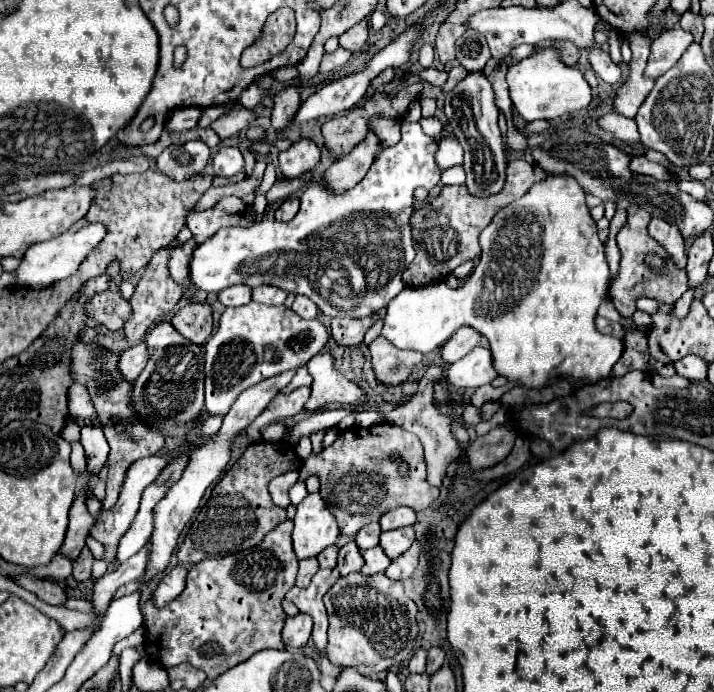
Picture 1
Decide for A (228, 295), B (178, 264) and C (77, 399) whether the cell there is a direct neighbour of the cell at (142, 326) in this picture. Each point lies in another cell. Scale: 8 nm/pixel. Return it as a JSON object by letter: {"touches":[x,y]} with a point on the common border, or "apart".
{"A":"apart","B":{"touches":[169,269]},"C":"apart"}

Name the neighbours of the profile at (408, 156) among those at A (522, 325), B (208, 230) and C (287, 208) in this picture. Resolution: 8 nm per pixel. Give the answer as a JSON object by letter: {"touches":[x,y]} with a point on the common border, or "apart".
{"A":{"touches":[391,299]},"B":{"touches":[227,227]},"C":{"touches":[294,216]}}

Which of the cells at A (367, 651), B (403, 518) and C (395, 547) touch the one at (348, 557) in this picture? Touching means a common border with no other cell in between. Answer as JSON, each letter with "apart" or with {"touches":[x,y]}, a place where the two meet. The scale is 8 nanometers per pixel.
{"A":{"touches":[350,573]},"B":"apart","C":"apart"}

